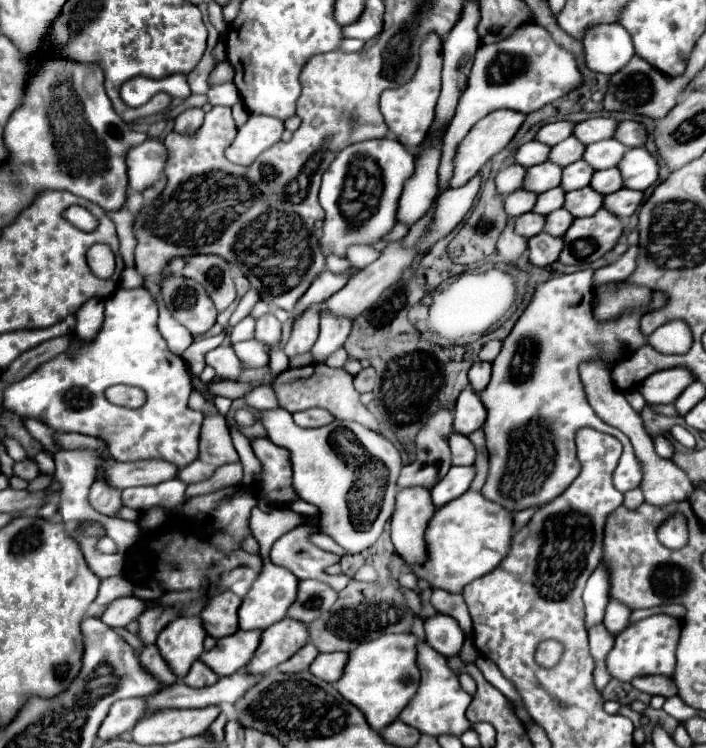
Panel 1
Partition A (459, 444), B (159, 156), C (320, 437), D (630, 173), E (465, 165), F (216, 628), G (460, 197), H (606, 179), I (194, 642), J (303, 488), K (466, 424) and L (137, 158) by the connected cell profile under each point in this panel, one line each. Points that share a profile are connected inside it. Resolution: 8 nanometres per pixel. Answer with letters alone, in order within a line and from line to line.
A
B L
C J
D
E
F
G
H
I
K

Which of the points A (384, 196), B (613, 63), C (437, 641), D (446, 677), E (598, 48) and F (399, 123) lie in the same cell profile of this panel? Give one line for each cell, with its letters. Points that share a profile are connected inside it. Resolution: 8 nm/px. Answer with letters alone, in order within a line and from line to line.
A
B E
C
D
F

